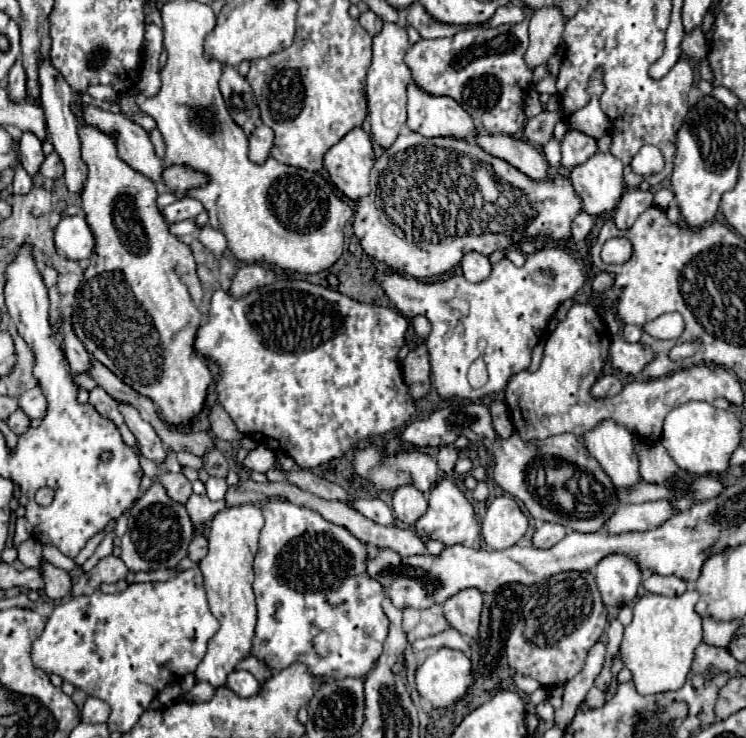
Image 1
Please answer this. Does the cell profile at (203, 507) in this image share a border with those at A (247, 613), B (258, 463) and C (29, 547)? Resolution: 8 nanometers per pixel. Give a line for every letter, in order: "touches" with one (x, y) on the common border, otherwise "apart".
A: touches (217, 513)
B: apart
C: apart

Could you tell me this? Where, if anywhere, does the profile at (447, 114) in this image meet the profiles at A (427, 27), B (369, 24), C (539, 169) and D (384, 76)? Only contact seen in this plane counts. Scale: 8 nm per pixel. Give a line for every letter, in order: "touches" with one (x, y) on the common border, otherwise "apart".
A: apart
B: apart
C: touches (476, 134)
D: touches (406, 103)

